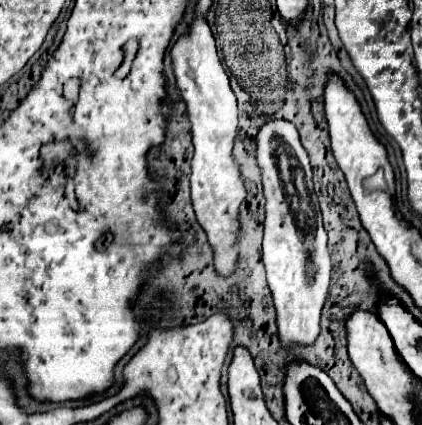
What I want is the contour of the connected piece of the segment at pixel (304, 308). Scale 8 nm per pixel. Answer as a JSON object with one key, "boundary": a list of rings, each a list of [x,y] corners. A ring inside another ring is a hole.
{"boundary":[[[283,119],[263,125],[255,143],[257,163],[263,171],[263,193],[267,199],[263,263],[277,311],[277,337],[283,349],[289,349],[291,345],[309,347],[321,331],[321,309],[325,305],[331,279],[327,233],[323,229],[317,195],[313,191],[309,157],[299,141],[295,125]]]}

